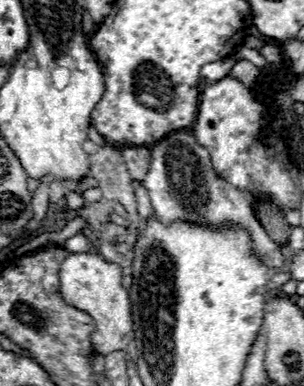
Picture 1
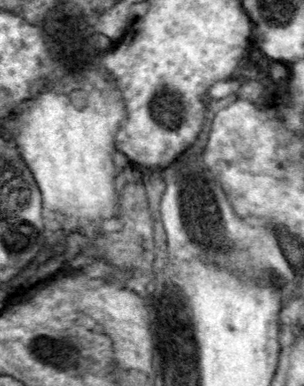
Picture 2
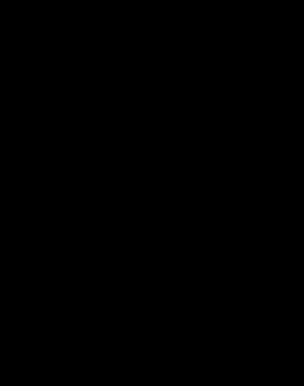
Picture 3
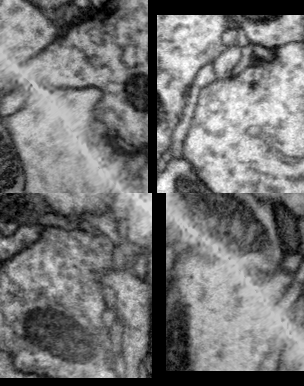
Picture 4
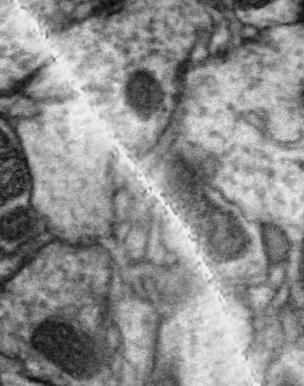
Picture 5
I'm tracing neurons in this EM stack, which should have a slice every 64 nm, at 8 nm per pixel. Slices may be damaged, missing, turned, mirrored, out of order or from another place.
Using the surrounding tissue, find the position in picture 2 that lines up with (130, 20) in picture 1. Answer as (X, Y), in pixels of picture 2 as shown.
(151, 36)

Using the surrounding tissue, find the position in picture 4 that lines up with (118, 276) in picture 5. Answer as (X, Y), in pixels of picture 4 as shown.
(122, 264)

